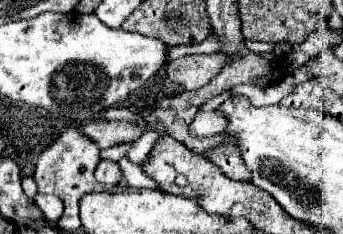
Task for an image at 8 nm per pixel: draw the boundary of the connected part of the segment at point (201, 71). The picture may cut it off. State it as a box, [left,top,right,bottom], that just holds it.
[166,54,228,90]

